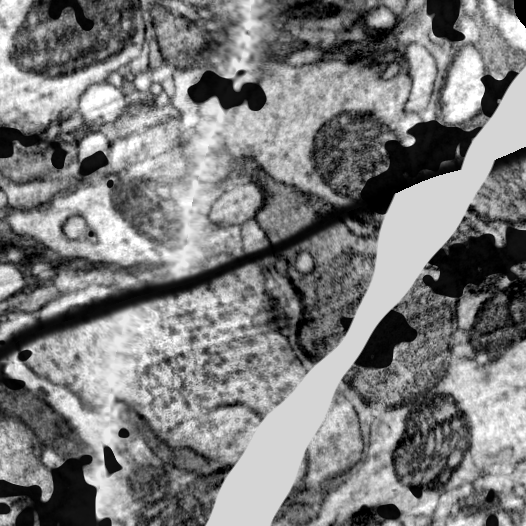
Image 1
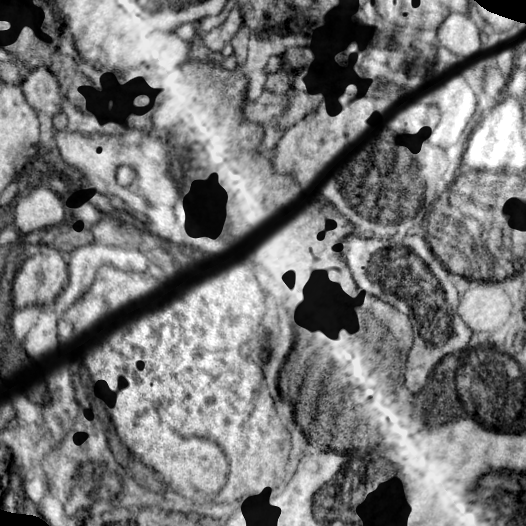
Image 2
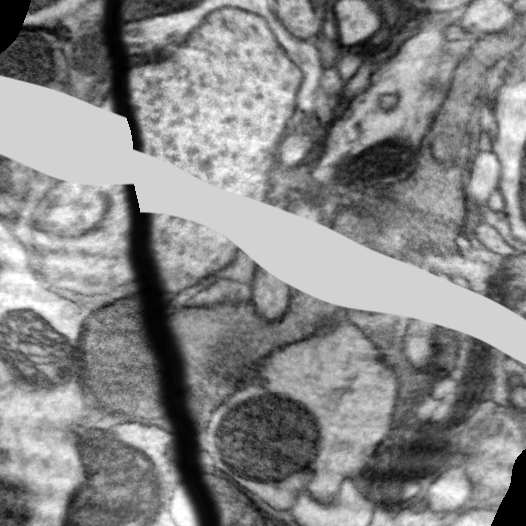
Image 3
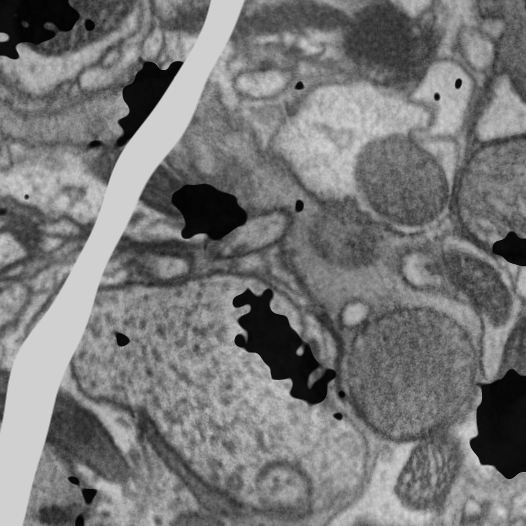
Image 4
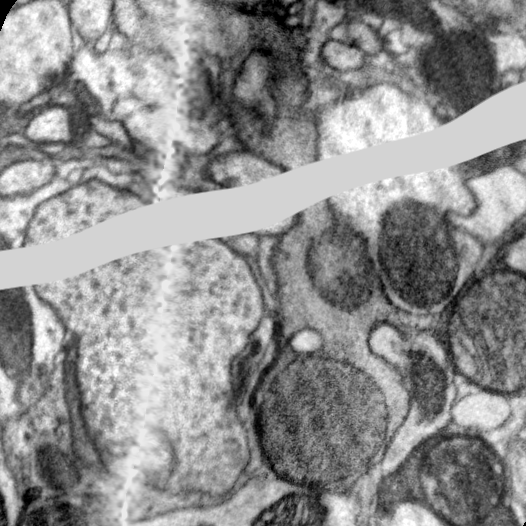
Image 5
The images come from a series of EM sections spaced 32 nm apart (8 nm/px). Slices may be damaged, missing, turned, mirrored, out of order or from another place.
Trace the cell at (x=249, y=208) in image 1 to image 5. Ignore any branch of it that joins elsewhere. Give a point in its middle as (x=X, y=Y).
(x=248, y=173)

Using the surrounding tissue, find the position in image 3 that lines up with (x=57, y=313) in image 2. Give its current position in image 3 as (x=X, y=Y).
(x=265, y=17)

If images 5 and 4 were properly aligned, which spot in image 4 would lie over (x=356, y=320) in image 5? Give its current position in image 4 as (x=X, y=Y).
(x=385, y=267)

